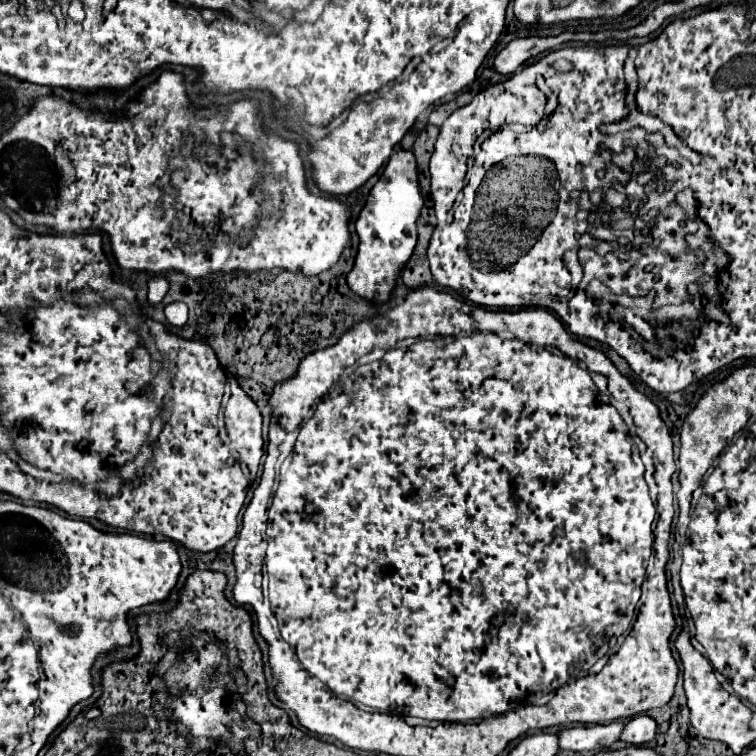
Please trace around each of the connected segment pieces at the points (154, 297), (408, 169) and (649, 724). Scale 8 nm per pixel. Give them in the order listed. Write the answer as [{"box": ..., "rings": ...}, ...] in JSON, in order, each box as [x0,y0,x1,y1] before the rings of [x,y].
[{"box":[148,276,168,304],"rings":[[[154,276],[150,282],[148,282],[148,304],[158,304],[164,294],[168,292],[168,282],[164,276]]]},{"box":[346,150,424,304],"rings":[[[396,150],[386,162],[380,180],[370,190],[366,206],[356,218],[360,246],[354,268],[346,278],[352,292],[376,304],[386,304],[390,300],[390,294],[396,288],[396,278],[410,260],[416,246],[416,224],[420,218],[420,208],[424,208],[424,196],[418,184],[416,158],[410,150]]]},{"box":[622,716,656,746],"rings":[[[636,716],[626,724],[622,732],[622,740],[638,746],[656,740],[656,720],[652,720],[650,716]]]}]

